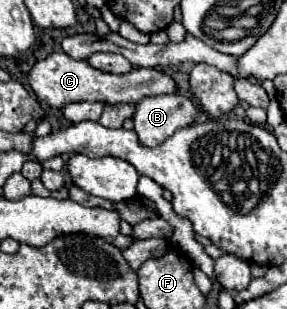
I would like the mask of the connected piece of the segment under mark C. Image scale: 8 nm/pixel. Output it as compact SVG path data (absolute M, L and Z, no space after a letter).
M63 52L37 62L29 74L29 84L39 100L53 108L63 108L73 102L109 102L109 104L139 104L145 96L177 92L175 80L157 68L131 68L125 74L109 74L93 68L87 60L73 60Z

